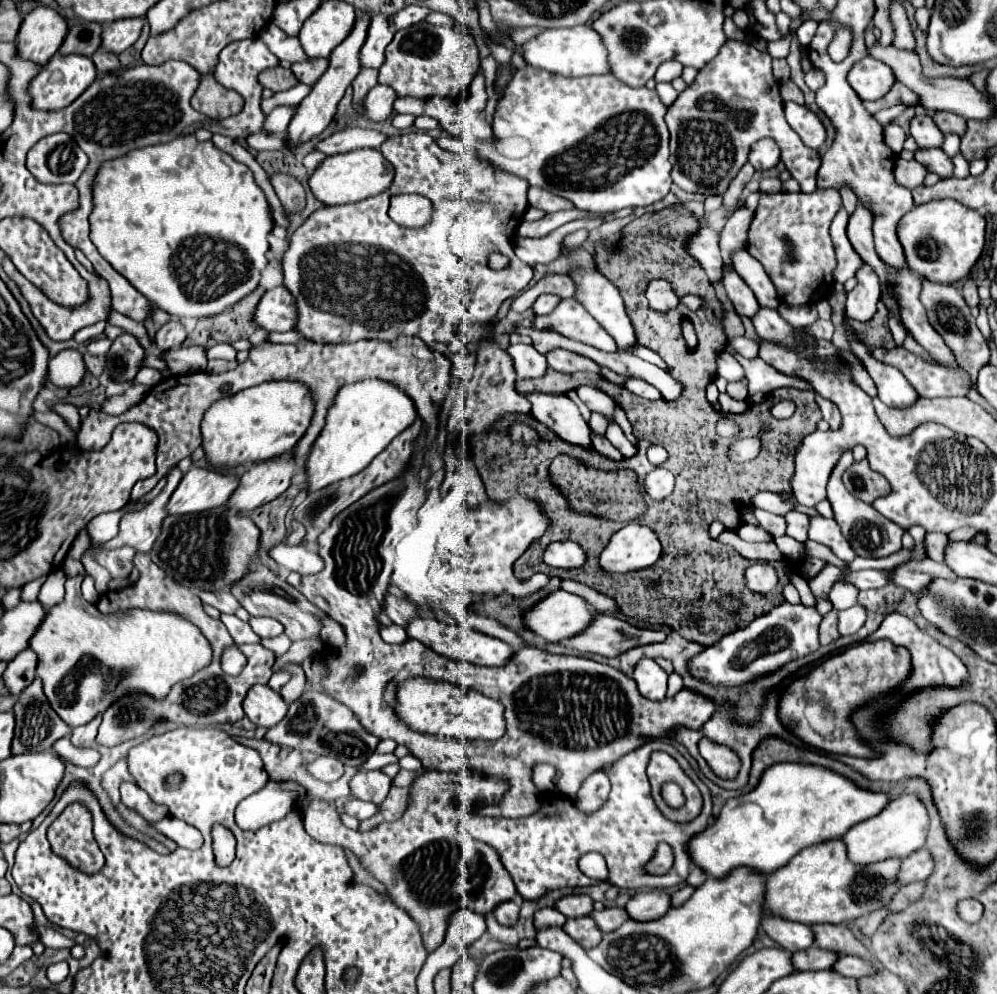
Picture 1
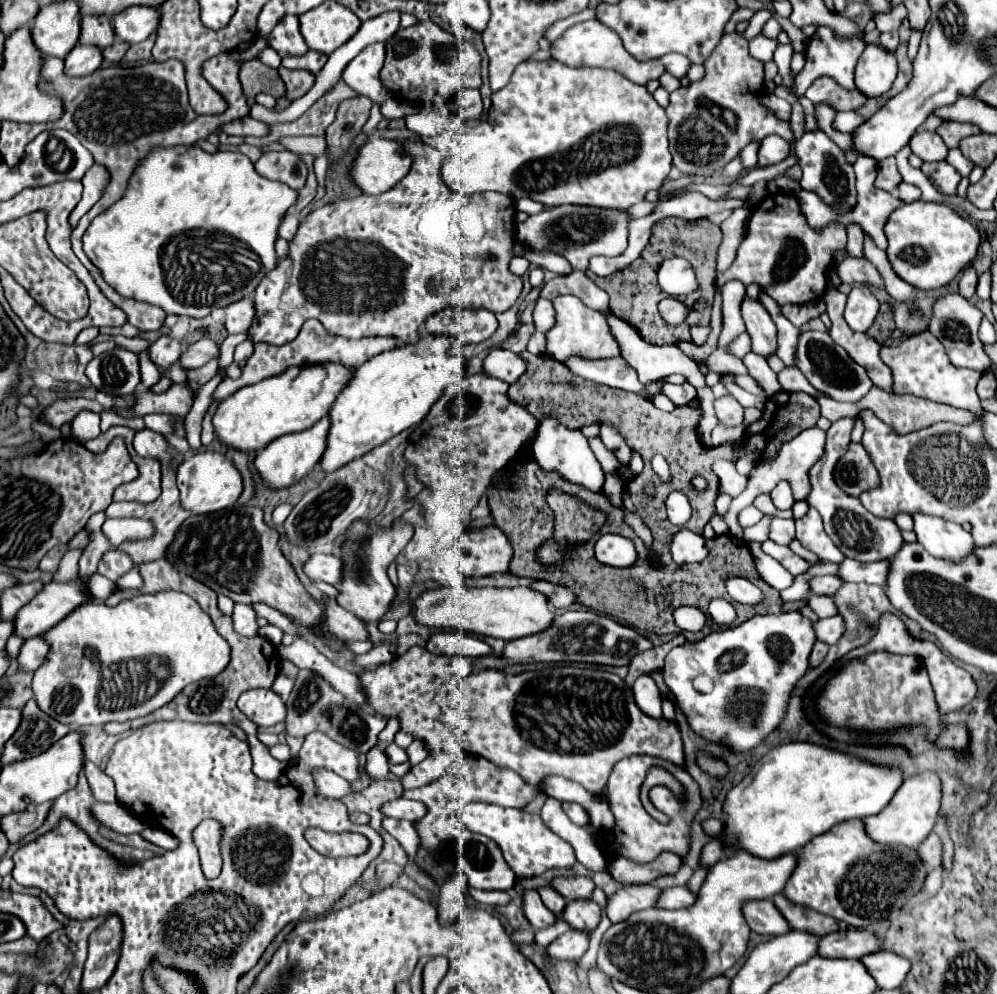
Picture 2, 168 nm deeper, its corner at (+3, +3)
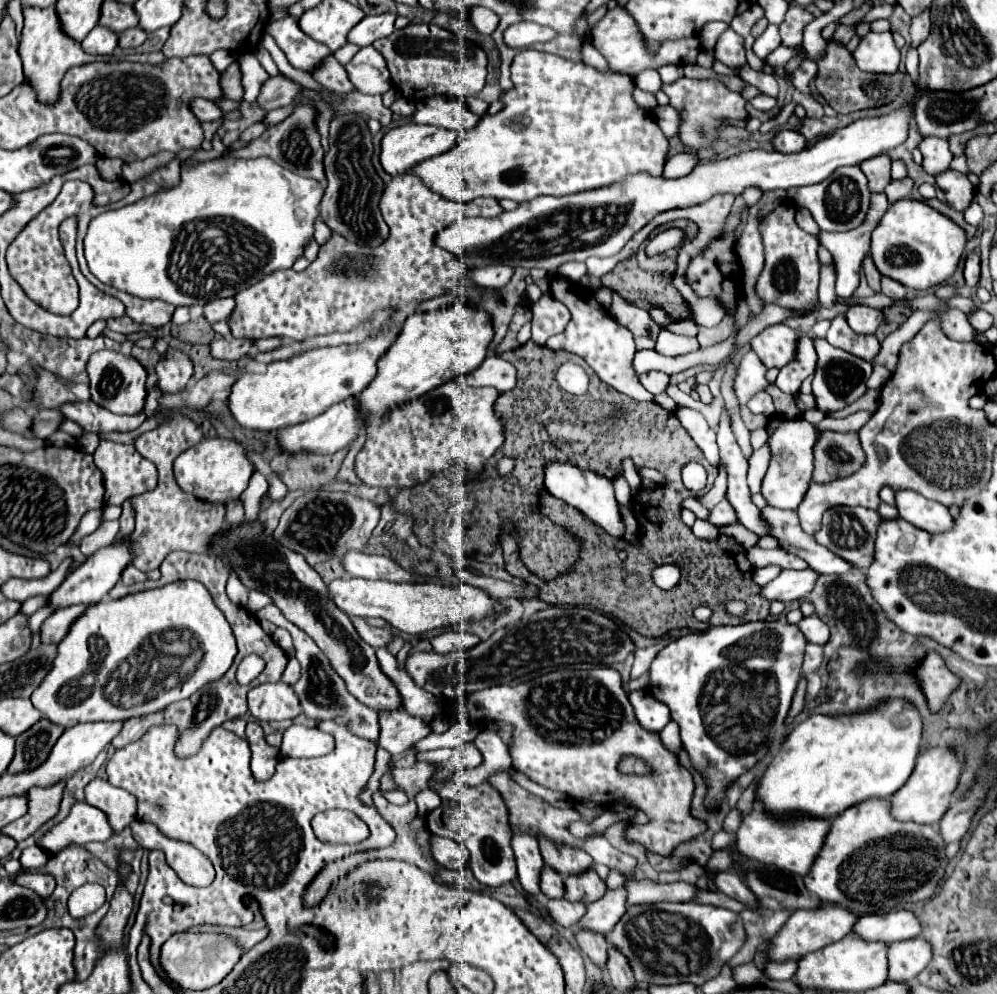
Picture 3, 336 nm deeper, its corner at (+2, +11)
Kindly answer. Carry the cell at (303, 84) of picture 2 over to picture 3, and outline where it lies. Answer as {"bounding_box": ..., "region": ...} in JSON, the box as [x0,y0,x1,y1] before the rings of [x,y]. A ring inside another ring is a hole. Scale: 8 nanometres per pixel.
{"bounding_box":[256,75,302,111],"region":[[[276,75],[272,79],[268,79],[262,89],[260,95],[256,99],[256,105],[264,111],[272,111],[278,107],[286,107],[292,103],[294,95],[300,91],[302,87],[298,83],[294,83],[292,79],[284,77],[284,75]]]}

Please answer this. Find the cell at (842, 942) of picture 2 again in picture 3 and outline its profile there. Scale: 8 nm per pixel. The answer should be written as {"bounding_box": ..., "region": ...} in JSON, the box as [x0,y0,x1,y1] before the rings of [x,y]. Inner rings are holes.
{"bounding_box":[854,909,922,943],"region":[[[908,909],[860,917],[854,929],[854,933],[860,937],[866,937],[870,941],[884,941],[884,943],[912,939],[918,937],[920,931],[922,927],[918,915]]]}

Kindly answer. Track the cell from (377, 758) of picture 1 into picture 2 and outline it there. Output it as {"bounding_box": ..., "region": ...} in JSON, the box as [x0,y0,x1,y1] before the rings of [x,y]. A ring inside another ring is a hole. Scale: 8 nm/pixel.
{"bounding_box":[385,743,407,763],"region":[[[393,743],[393,745],[387,745],[387,753],[385,753],[385,755],[389,757],[389,763],[405,763],[405,761],[407,761],[405,749],[397,747],[395,743]]]}

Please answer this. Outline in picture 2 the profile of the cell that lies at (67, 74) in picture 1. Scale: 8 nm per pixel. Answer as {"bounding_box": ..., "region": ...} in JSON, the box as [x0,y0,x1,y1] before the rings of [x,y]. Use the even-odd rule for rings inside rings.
{"bounding_box":[65,45,103,77],"region":[[[75,45],[65,57],[67,77],[87,77],[103,63],[101,49],[95,45]]]}

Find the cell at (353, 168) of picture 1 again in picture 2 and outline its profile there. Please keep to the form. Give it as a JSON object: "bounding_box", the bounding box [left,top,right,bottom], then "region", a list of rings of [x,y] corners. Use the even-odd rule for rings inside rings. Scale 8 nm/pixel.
{"bounding_box":[349,139,411,195],"region":[[[369,139],[359,147],[349,177],[365,195],[379,195],[395,187],[409,173],[411,157],[403,145],[391,139]]]}

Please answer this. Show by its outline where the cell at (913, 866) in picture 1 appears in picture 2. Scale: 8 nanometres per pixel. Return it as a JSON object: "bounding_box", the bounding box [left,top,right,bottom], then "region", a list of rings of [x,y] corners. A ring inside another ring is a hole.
{"bounding_box":[919,833,941,869],"region":[[[931,833],[931,835],[919,845],[919,857],[921,857],[921,861],[923,861],[927,867],[931,867],[931,869],[935,869],[935,867],[941,865],[941,841],[939,841],[939,837],[937,837],[935,833]]]}

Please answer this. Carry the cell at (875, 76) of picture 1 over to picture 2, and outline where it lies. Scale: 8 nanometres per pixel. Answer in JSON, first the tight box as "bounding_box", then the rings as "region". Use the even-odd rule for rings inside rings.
{"bounding_box":[855,45,897,97],"region":[[[867,45],[855,67],[855,87],[865,97],[881,97],[897,77],[897,59],[893,53]]]}

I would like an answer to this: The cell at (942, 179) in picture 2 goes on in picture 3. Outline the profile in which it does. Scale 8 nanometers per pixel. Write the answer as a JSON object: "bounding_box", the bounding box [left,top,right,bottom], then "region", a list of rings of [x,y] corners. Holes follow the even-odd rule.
{"bounding_box":[936,169,974,213],"region":[[[950,169],[948,173],[942,173],[940,177],[936,177],[936,183],[938,183],[938,187],[946,193],[948,205],[950,205],[952,209],[964,213],[964,211],[972,205],[974,185],[968,181],[966,175]]]}

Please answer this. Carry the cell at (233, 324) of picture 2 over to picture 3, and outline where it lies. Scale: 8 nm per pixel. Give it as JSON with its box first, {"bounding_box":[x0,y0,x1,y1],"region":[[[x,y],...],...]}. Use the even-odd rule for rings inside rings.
{"bounding_box":[204,299,232,323],"region":[[[216,299],[204,305],[204,319],[208,323],[216,323],[216,321],[224,321],[228,319],[228,313],[232,313],[232,299]]]}

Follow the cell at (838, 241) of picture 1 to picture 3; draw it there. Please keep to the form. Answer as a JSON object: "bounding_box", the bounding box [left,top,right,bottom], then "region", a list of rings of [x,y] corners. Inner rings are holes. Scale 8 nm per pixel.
{"bounding_box":[882,277,908,299],"region":[[[882,277],[882,293],[888,295],[890,299],[904,299],[908,295],[908,289],[904,285],[900,285],[898,281]]]}

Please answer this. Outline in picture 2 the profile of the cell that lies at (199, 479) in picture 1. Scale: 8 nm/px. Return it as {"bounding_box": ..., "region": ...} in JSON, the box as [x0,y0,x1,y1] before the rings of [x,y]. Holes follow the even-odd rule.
{"bounding_box":[177,451,243,513],"region":[[[203,451],[185,457],[177,467],[177,487],[181,491],[181,507],[191,513],[213,513],[235,505],[243,493],[243,477],[237,467],[217,451]]]}

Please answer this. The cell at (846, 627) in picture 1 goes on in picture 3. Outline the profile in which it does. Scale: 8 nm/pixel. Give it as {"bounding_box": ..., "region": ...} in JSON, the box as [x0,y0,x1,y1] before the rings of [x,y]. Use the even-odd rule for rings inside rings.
{"bounding_box":[798,615,830,645],"region":[[[816,615],[812,617],[804,617],[800,623],[798,623],[802,635],[806,637],[808,643],[818,643],[818,645],[824,645],[830,637],[828,633],[828,625],[824,621],[820,621]]]}

